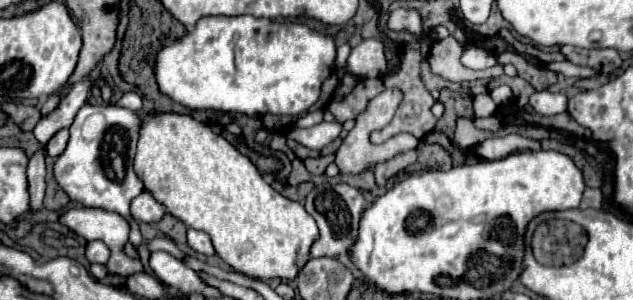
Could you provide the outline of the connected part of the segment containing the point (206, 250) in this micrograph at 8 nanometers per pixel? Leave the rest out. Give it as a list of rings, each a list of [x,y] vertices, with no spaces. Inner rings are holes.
[[[189,228],[187,230],[187,240],[189,240],[189,248],[195,250],[197,254],[203,254],[203,256],[213,256],[215,254],[213,244],[211,244],[211,238],[207,234]]]

